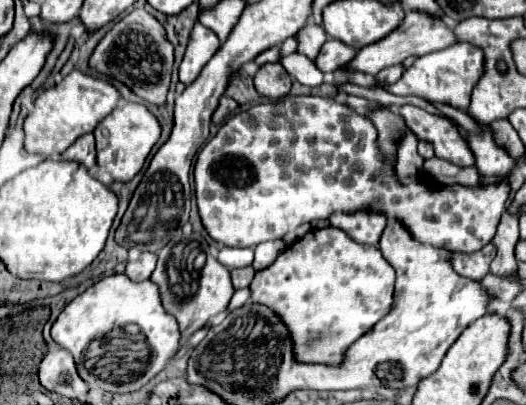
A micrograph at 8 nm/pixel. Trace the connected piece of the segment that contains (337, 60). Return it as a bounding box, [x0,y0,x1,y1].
[314,40,356,74]

